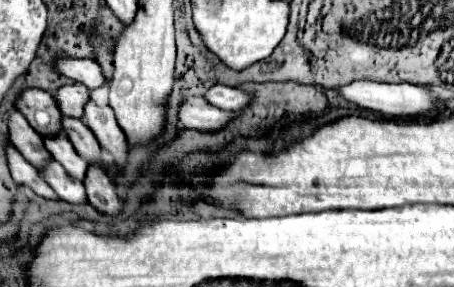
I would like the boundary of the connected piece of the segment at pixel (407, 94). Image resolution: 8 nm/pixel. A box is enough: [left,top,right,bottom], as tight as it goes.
[339,81,435,115]

